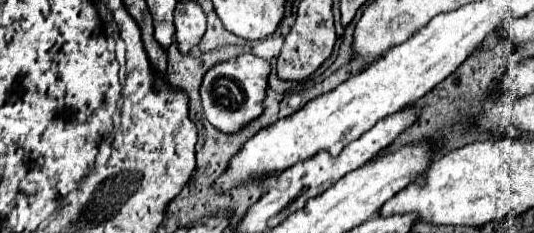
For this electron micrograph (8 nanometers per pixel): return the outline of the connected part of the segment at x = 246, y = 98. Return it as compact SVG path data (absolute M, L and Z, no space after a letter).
M243 53L237 55L235 59L213 65L205 73L199 89L201 105L207 121L219 131L233 133L239 131L245 123L257 119L263 113L263 99L265 99L269 73L271 73L271 63L261 57L255 57L253 53Z

